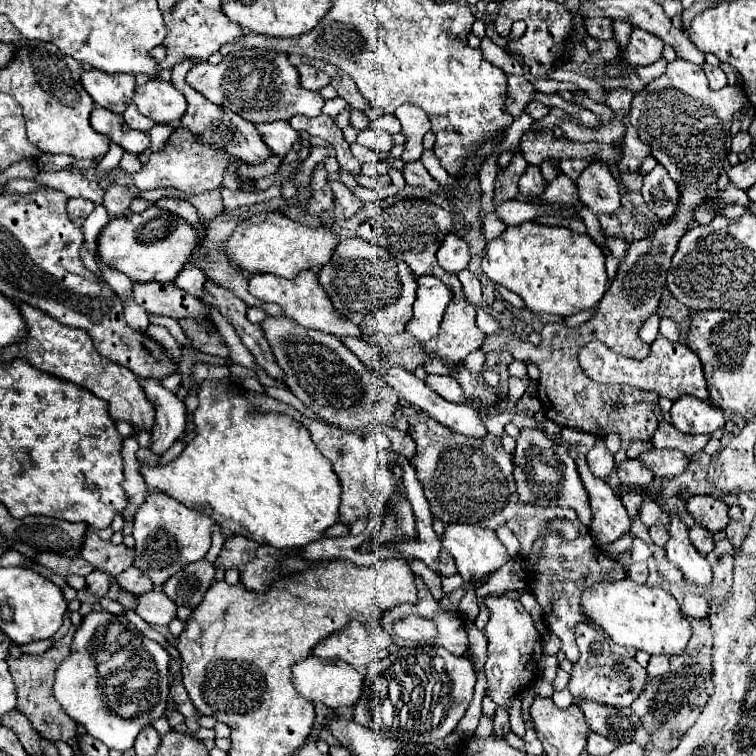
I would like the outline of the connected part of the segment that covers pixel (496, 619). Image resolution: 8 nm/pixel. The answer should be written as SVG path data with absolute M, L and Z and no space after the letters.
M490 595L484 599L490 609L490 621L484 629L488 637L488 661L486 661L486 677L488 687L486 695L500 707L508 707L510 695L518 693L526 685L530 685L538 677L538 661L542 657L542 639L534 629L534 621L530 613L514 599Z

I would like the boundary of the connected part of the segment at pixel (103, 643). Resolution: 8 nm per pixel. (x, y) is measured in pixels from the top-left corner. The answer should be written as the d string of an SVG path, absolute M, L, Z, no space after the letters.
M92 611L82 619L82 625L74 633L70 649L72 649L70 655L56 669L56 681L54 681L56 701L68 713L68 717L74 719L76 725L84 727L88 735L100 739L108 749L116 751L130 749L138 733L164 715L170 691L168 653L156 641L142 635L124 615L110 615L106 611Z

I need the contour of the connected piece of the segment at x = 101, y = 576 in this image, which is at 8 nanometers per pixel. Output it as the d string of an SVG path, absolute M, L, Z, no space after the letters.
M94 569L90 575L86 575L86 585L96 597L104 597L110 583L112 583L112 577L106 575L106 571L102 569Z

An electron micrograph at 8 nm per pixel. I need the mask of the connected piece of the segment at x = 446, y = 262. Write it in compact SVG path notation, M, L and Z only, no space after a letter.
M446 235L446 239L442 241L438 253L438 265L450 273L458 273L462 271L468 261L470 261L470 251L468 251L468 245L464 239L460 239L458 235Z

